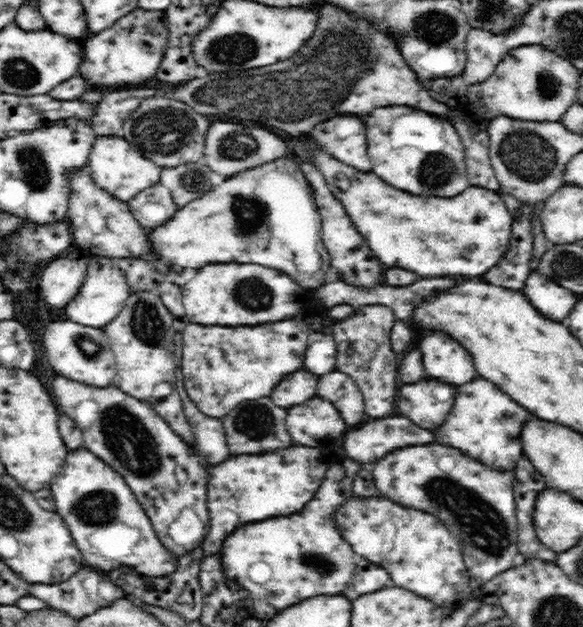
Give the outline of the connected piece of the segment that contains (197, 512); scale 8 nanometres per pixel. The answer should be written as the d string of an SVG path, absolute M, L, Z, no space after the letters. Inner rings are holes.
M53 371L52 374L51 386L57 400L56 404L59 404L59 408L67 412L71 418L75 418L75 422L81 428L89 428L83 430L85 444L89 444L85 448L89 448L99 458L105 459L125 479L130 490L136 495L137 501L148 512L161 542L178 556L195 548L206 535L210 520L207 510L209 475L206 472L201 474L201 470L204 472L204 469L201 468L197 455L170 429L149 403L127 394L115 385L99 388L65 377L59 372ZM81 404L85 406L87 414L79 414ZM179 468L184 468L188 474L185 484L181 484L177 478Z

